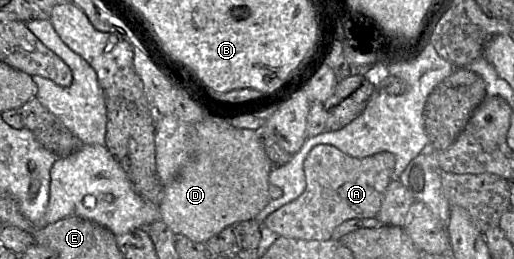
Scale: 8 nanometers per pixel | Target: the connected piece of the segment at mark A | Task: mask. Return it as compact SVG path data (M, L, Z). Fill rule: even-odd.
M316 145L303 163L306 180L303 193L270 213L263 224L278 236L303 240L331 239L334 229L344 221L377 216L395 163L390 152L355 158L332 145Z

